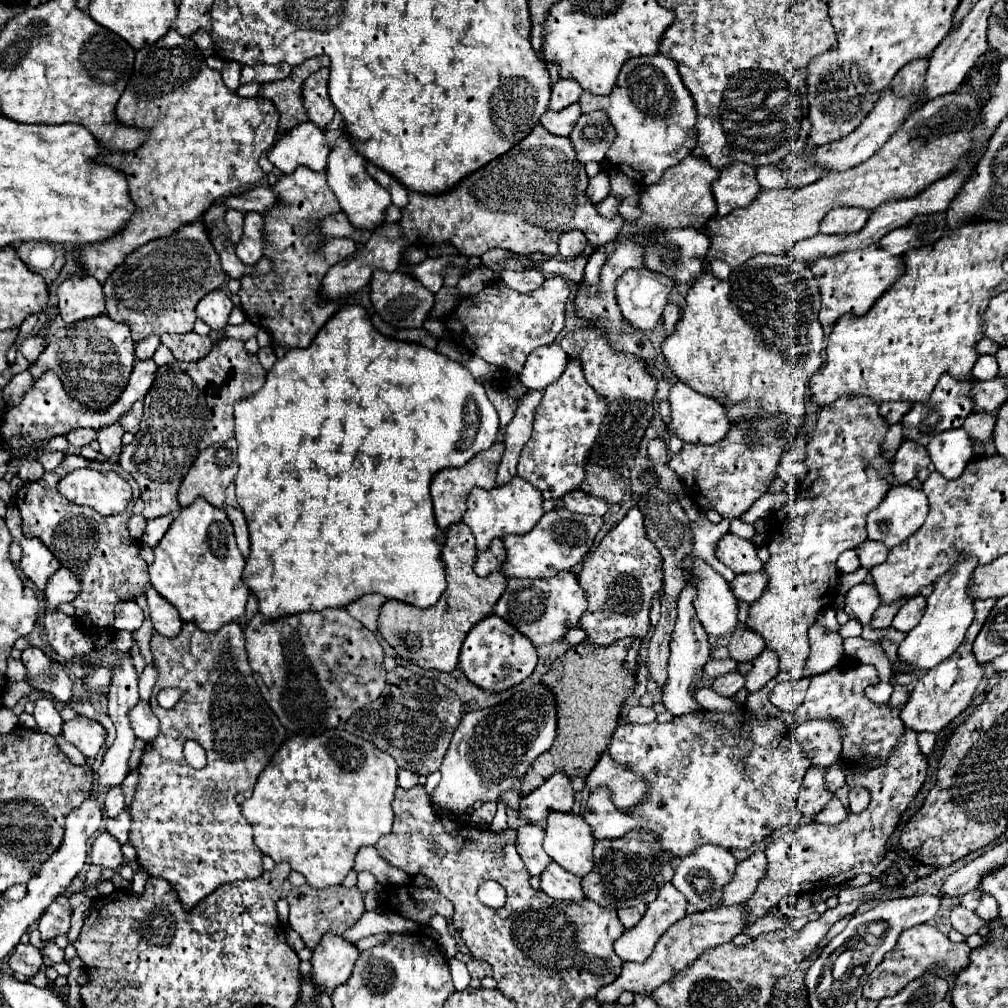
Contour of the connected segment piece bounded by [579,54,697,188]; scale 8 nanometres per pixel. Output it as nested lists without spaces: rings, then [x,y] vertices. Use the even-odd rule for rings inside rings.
[[[663,54],[627,60],[619,72],[613,92],[599,98],[601,100],[597,104],[589,104],[589,92],[583,92],[579,100],[583,114],[605,110],[617,130],[617,138],[607,150],[607,160],[643,188],[659,182],[663,172],[689,156],[697,144],[697,112],[693,98],[681,82],[675,60],[669,60]],[[667,88],[673,94],[673,104],[659,104]]]

